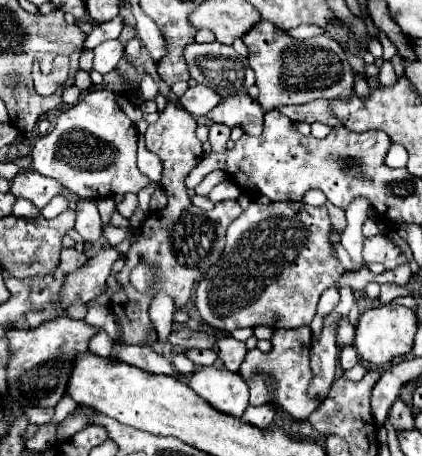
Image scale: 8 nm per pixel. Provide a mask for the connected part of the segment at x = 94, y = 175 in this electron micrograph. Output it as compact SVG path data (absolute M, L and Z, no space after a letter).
M109 90L87 92L75 106L65 110L55 128L33 146L33 170L61 182L81 198L105 198L113 194L139 192L151 180L137 168L135 126L117 108Z

